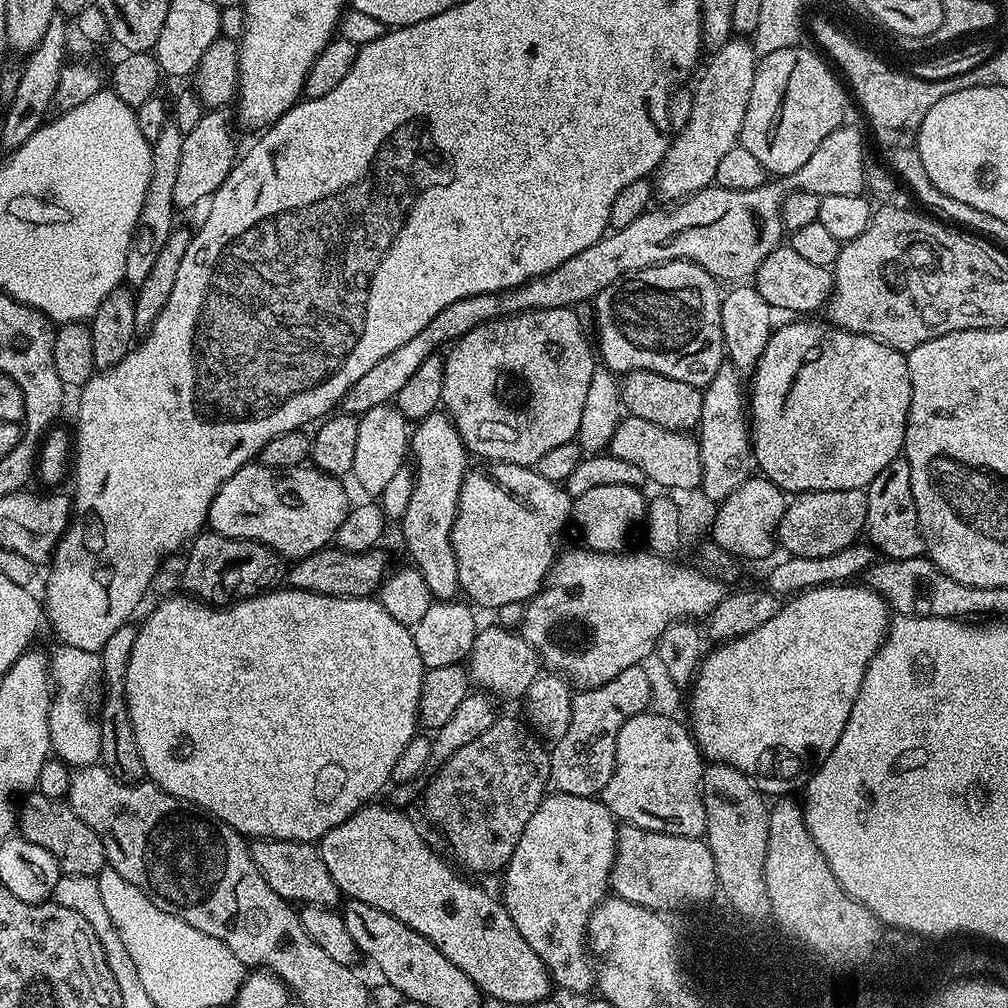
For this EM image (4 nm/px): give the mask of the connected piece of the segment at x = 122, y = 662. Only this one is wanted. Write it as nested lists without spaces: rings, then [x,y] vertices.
[[[135,623],[123,624],[118,630],[114,630],[114,634],[110,634],[106,646],[98,653],[102,684],[104,682],[104,701],[100,704],[100,716],[98,715],[101,730],[99,763],[111,776],[118,778],[123,784],[138,784],[145,779],[142,754],[138,750],[138,742],[134,738],[134,726],[130,722],[130,710],[126,706],[124,697],[126,666],[130,662],[130,650],[134,650],[136,630]]]

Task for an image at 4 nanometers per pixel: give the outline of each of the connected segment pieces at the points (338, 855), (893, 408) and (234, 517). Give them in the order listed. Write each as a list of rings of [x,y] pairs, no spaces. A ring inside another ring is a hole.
[[[380,803],[365,804],[318,842],[322,862],[326,862],[326,870],[330,870],[330,878],[334,878],[341,893],[349,900],[366,902],[366,906],[378,906],[378,910],[386,910],[386,914],[398,918],[398,922],[406,922],[410,930],[418,930],[422,938],[438,946],[458,970],[468,975],[485,997],[493,996],[504,1004],[524,1006],[549,999],[551,992],[548,991],[554,988],[552,977],[546,966],[542,966],[542,958],[538,958],[538,954],[530,950],[526,938],[518,934],[518,926],[510,922],[510,914],[506,914],[503,903],[497,897],[495,900],[486,889],[456,876],[455,870],[424,841],[415,822],[404,813],[407,811]]]
[[[792,318],[789,319],[792,320],[789,324],[784,324],[781,328],[779,325],[766,342],[766,350],[762,350],[762,358],[750,378],[750,435],[754,464],[763,479],[777,484],[785,494],[867,489],[868,484],[878,478],[879,472],[885,466],[890,466],[890,462],[894,462],[894,458],[904,451],[904,435],[912,393],[907,355],[869,336],[859,336],[844,328],[837,328],[831,322],[816,319],[820,318]]]
[[[258,462],[242,466],[238,474],[226,478],[222,490],[210,502],[207,527],[211,531],[222,534],[226,538],[239,540],[257,540],[267,548],[273,548],[281,557],[299,558],[309,556],[318,550],[329,547],[338,534],[338,526],[346,518],[350,507],[348,492],[341,481],[335,476],[328,476],[315,466],[299,468],[267,468]]]

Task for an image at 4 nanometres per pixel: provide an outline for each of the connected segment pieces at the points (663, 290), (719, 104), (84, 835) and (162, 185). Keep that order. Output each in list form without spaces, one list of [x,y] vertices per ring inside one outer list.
[[[667,260],[664,264],[652,264],[641,272],[633,272],[606,286],[597,294],[596,332],[600,335],[598,352],[602,364],[612,372],[627,374],[634,370],[650,370],[666,374],[666,378],[678,378],[678,382],[693,384],[703,389],[704,385],[718,374],[718,366],[726,362],[724,335],[720,321],[722,288],[715,276],[711,276],[702,266],[689,260]]]
[[[747,39],[728,40],[717,52],[707,57],[708,65],[706,60],[704,73],[702,68],[700,81],[692,92],[690,122],[686,122],[684,129],[673,135],[654,180],[659,199],[660,196],[664,199],[661,201],[679,202],[709,187],[716,179],[722,158],[732,147],[739,145],[758,63],[755,47],[744,40]]]
[[[33,791],[19,805],[18,832],[25,840],[42,846],[42,850],[50,850],[60,864],[60,870],[66,876],[94,876],[106,867],[102,838],[82,822],[74,814],[74,810],[64,800],[46,798],[42,793]]]
[[[172,119],[162,126],[162,134],[158,134],[156,140],[151,141],[152,146],[152,173],[150,174],[150,186],[146,186],[146,194],[142,202],[142,214],[138,214],[136,229],[130,242],[130,250],[126,252],[126,270],[124,279],[127,287],[137,290],[150,278],[150,269],[158,258],[158,253],[166,246],[170,234],[174,231],[172,224],[172,212],[177,209],[174,202],[174,181],[178,174],[178,161],[182,155],[182,142],[184,133],[178,130],[178,126]]]

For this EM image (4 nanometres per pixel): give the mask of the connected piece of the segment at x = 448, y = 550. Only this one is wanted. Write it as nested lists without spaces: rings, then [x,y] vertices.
[[[443,410],[431,412],[411,429],[410,452],[412,456],[416,455],[414,494],[410,494],[410,506],[406,506],[406,514],[399,521],[398,528],[404,535],[404,548],[412,559],[409,561],[426,578],[426,586],[430,586],[433,598],[454,600],[461,586],[452,545],[452,527],[456,521],[464,475],[470,467],[470,453],[454,422]]]

